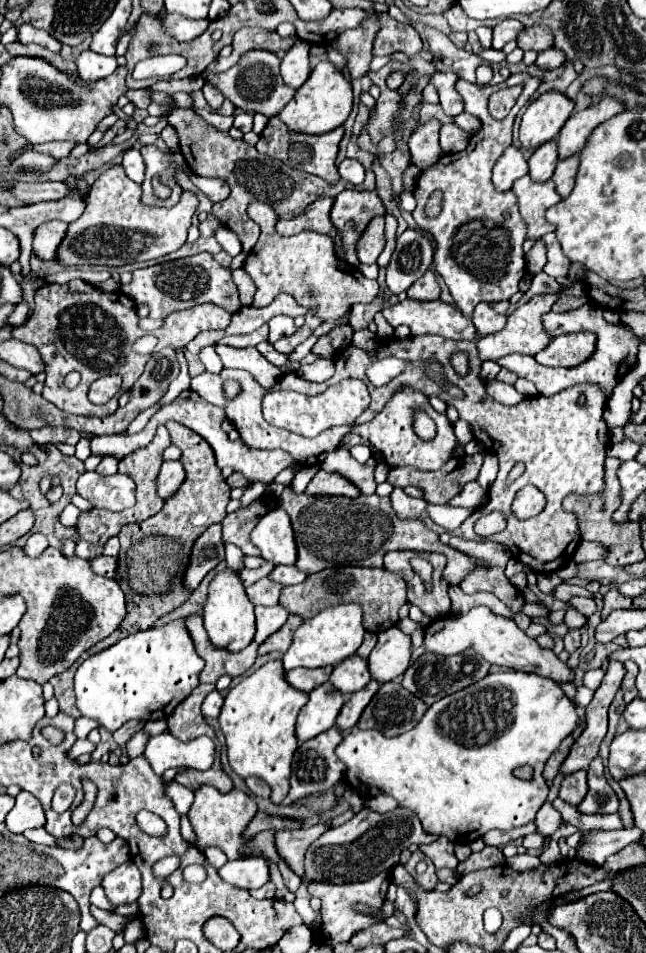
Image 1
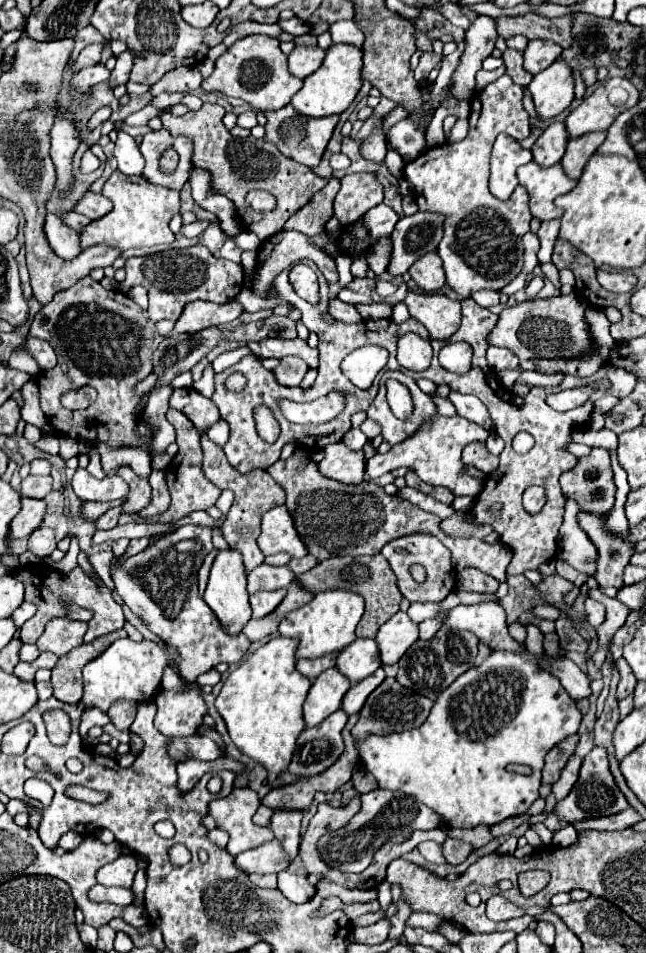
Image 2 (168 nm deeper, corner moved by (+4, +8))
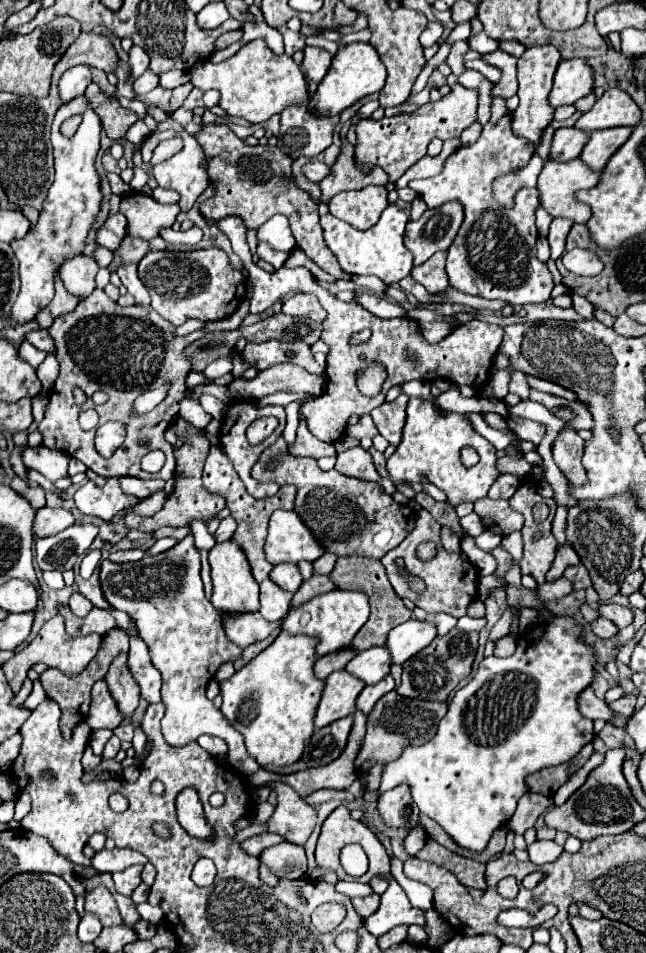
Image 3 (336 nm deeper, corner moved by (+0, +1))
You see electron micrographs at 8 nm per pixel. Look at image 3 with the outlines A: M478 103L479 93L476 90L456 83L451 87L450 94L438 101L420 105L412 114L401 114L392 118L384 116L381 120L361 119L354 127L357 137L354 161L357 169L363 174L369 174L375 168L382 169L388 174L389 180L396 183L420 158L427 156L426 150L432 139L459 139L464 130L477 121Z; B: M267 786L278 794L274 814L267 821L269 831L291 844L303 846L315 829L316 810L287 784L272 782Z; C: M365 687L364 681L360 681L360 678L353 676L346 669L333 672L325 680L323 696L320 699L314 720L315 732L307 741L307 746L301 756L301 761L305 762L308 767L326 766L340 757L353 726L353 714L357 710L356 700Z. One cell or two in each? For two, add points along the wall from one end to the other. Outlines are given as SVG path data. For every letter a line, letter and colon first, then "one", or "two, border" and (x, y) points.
A: one
B: one
C: two, border (352, 715), (340, 717), (315, 729)

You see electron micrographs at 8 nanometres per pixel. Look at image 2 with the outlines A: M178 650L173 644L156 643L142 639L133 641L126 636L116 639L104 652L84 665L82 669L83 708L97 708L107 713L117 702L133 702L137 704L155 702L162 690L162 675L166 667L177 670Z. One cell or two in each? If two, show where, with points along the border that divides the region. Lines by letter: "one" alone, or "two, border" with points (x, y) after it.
A: one

